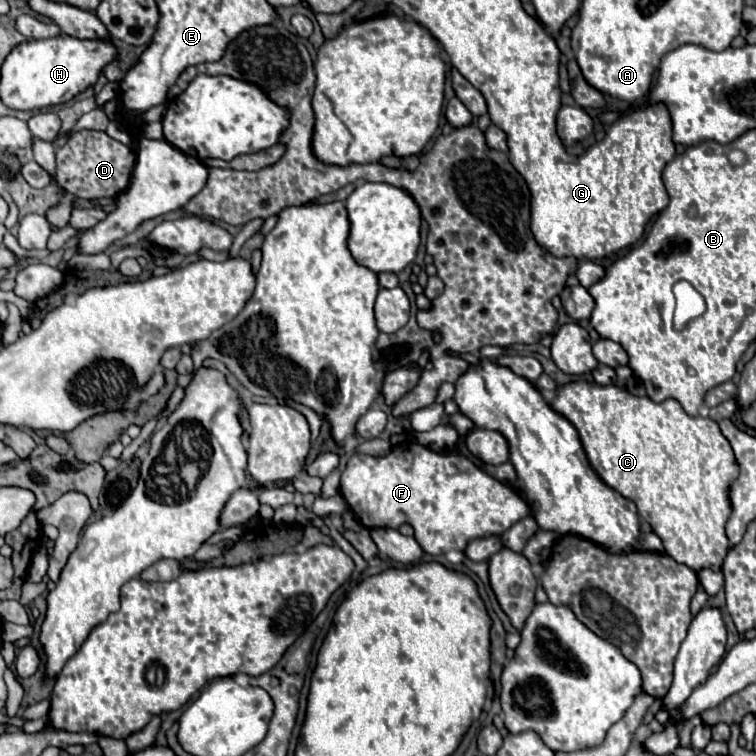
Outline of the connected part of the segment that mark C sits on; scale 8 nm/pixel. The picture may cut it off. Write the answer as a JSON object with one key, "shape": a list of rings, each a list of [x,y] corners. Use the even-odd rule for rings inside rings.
{"shape":[[[589,382],[561,386],[559,396],[551,406],[577,428],[587,458],[601,480],[621,496],[635,502],[639,518],[643,518],[661,538],[667,556],[695,572],[705,568],[719,570],[723,566],[731,548],[725,534],[725,522],[731,514],[729,492],[731,482],[739,476],[739,464],[735,462],[735,454],[717,422],[703,416],[689,416],[673,398],[655,404],[647,396],[639,398],[629,394],[625,388],[597,386]]]}

